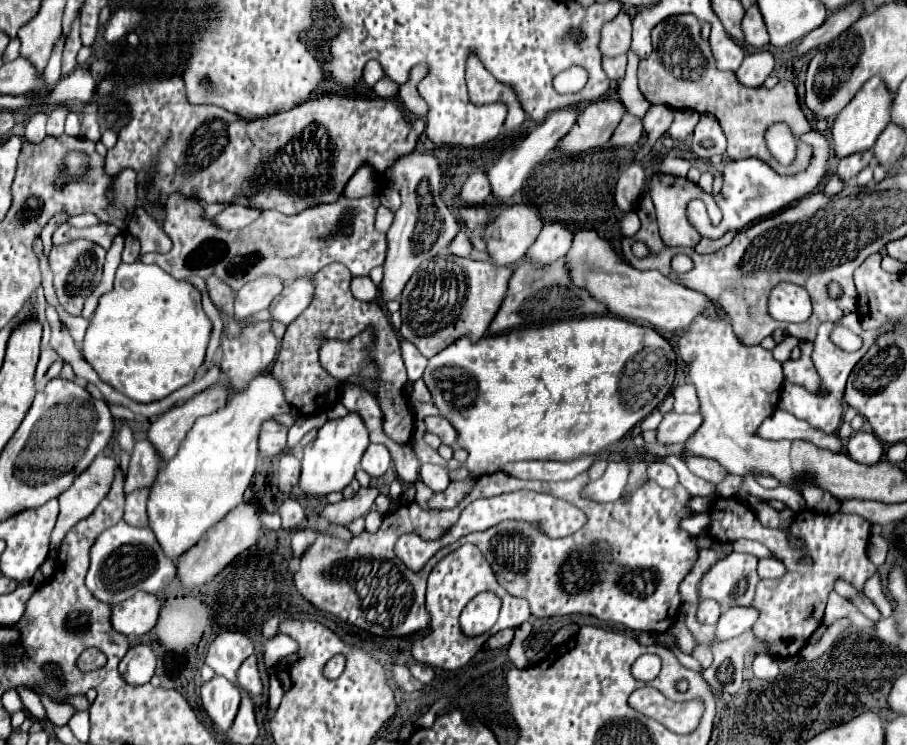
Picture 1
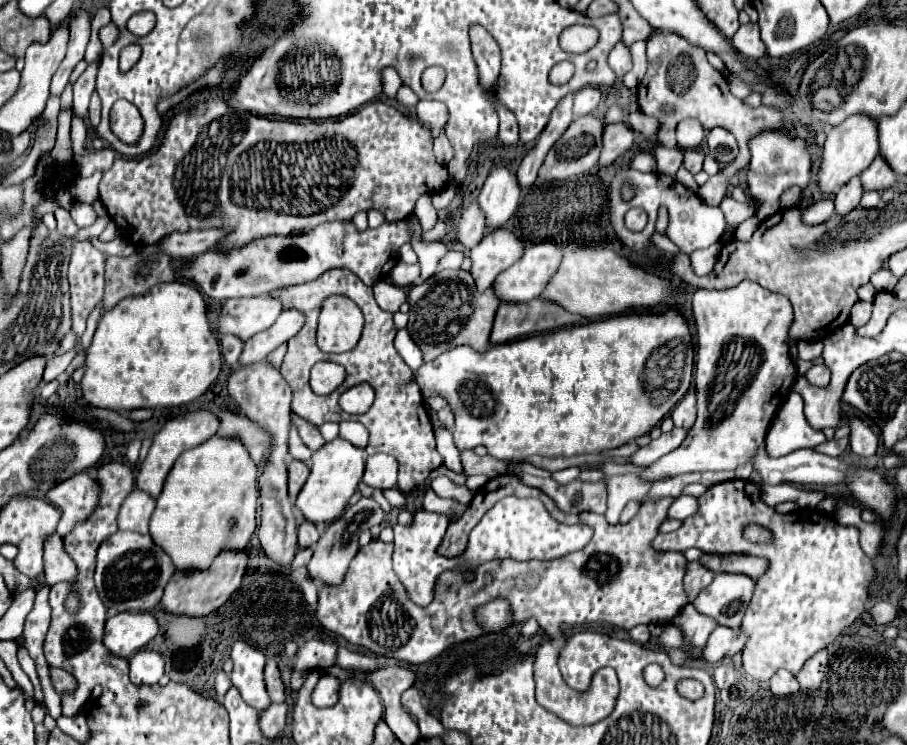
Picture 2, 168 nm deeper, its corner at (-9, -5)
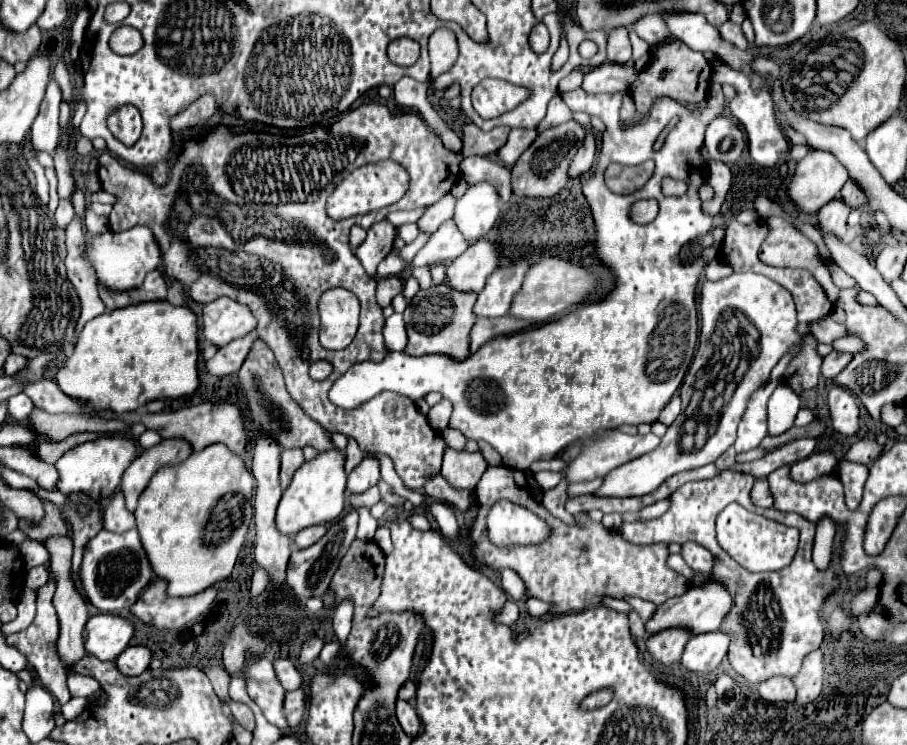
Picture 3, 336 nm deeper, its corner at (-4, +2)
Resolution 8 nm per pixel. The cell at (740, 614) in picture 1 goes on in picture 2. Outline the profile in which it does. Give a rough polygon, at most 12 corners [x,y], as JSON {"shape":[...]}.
{"shape":[[717,626],[703,656],[717,662],[745,646],[741,628]]}

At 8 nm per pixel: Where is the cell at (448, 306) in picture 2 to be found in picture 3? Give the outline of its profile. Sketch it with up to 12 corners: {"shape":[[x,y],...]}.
{"shape":[[418,291],[404,311],[408,355],[468,357],[474,293]]}

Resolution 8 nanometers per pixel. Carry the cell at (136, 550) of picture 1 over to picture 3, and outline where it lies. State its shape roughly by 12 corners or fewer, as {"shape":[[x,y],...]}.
{"shape":[[136,529],[100,531],[80,567],[86,599],[120,613],[152,579]]}

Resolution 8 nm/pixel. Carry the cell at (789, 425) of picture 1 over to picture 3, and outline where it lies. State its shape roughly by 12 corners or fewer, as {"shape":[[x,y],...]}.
{"shape":[[780,383],[768,401],[768,433],[794,425],[800,397]]}

